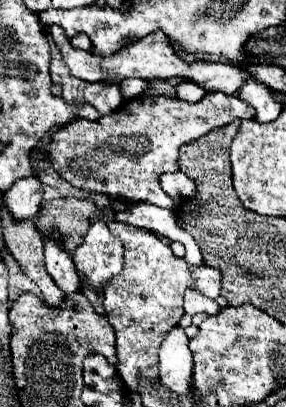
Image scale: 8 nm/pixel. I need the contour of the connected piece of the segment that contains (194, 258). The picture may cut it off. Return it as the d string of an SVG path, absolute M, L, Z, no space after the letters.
M133 201L133 205L127 211L115 213L115 221L155 231L155 233L167 237L169 241L181 241L187 249L185 259L193 267L201 265L201 261L203 261L199 245L195 243L195 239L187 231L183 231L179 227L177 215L171 209L161 209L161 207L155 207L155 205L145 203L145 201Z

